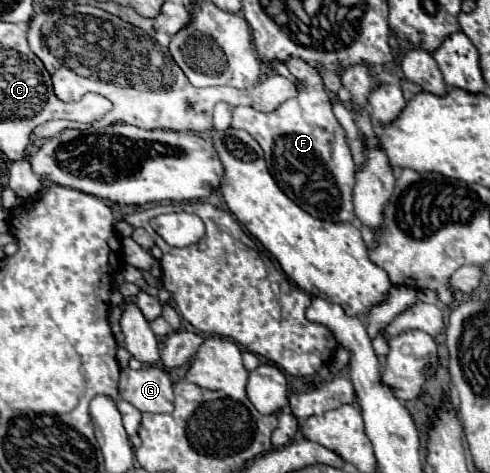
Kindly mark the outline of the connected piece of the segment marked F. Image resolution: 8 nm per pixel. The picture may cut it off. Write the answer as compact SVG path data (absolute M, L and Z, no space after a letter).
M288 58L284 64L290 64L290 74L302 84L298 96L290 98L270 114L258 112L250 106L236 106L232 110L232 128L246 130L262 146L272 178L300 208L322 220L352 222L356 164L344 130L332 112L332 102L326 94L322 76L302 58Z

